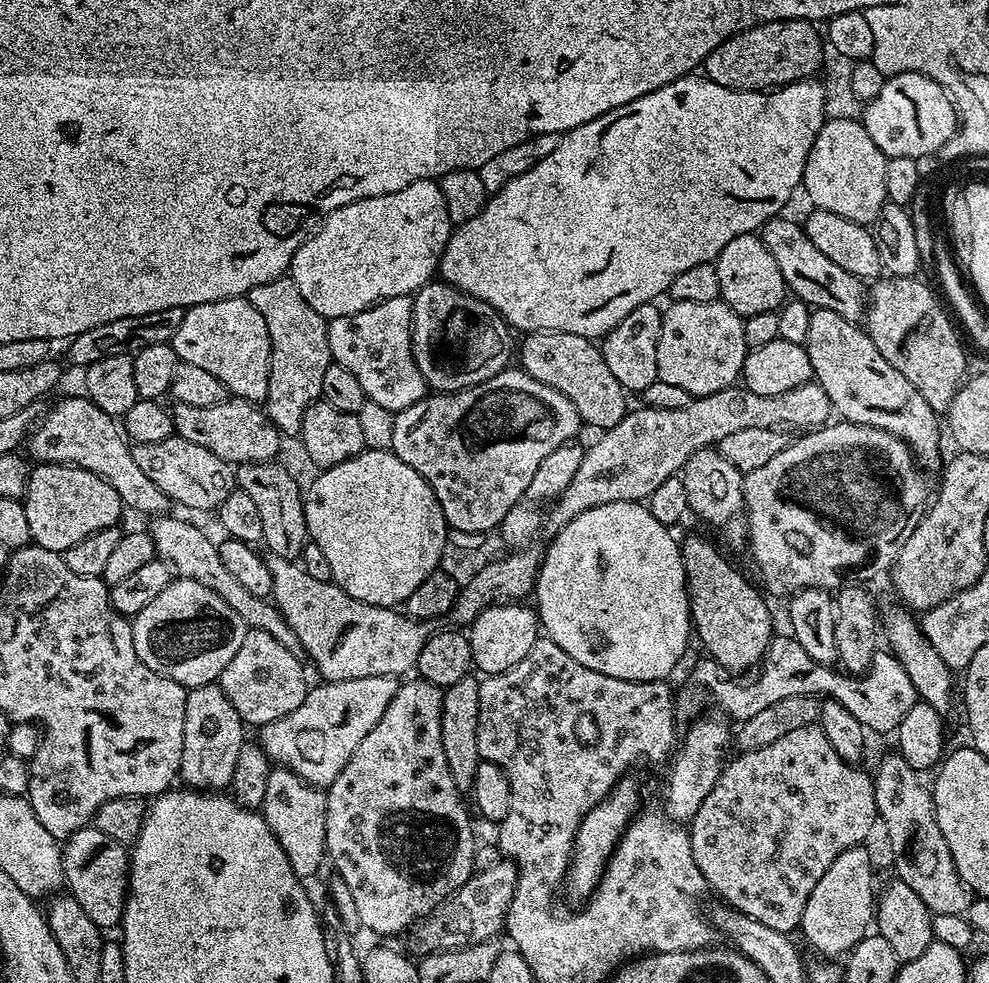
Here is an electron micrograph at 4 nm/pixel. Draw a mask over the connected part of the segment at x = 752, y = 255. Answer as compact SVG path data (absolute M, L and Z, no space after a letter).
M747 232L726 242L714 263L718 270L720 300L730 305L741 318L777 311L784 303L786 285L782 278L782 270L778 262L774 262L774 254L766 250L759 235Z

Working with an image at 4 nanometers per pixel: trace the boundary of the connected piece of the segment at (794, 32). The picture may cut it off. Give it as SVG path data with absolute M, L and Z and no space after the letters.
M771 20L736 32L704 59L703 75L739 92L766 92L817 75L826 44L811 20Z

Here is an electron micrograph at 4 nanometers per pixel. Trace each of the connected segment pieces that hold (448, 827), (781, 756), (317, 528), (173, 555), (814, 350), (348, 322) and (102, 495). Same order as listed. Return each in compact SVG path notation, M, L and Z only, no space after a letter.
M419 678L413 680L405 679L397 687L390 706L378 718L378 724L362 742L358 742L358 750L346 762L342 774L334 778L334 782L328 785L326 795L326 853L330 864L333 864L335 875L342 877L350 888L351 897L358 906L358 913L365 929L377 932L380 936L392 936L395 932L411 929L421 918L429 914L439 906L442 901L447 900L452 893L467 882L474 874L473 860L478 847L478 840L472 837L472 824L468 821L468 812L464 809L465 797L454 786L454 778L450 778L450 766L446 766L446 754L442 750L442 702L444 693L437 684L431 684Z
M809 726L802 730L793 730L790 734L785 734L782 738L778 738L778 742L770 742L770 746L762 746L755 748L749 752L740 752L736 757L729 759L724 765L724 769L720 771L718 782L714 782L714 790L710 790L710 794L706 794L706 802L702 802L702 806L698 806L698 814L694 814L694 818L690 821L690 831L688 837L690 838L690 846L694 850L694 862L698 862L698 870L702 870L704 883L709 889L712 888L717 892L719 899L727 904L730 908L736 908L742 914L746 914L750 918L754 918L754 922L762 922L762 926L770 926L770 930L778 930L779 932L786 932L789 934L795 933L800 926L800 919L806 910L806 902L810 902L810 894L814 894L814 886L818 886L822 874L826 874L826 870L830 870L830 865L834 863L834 858L838 858L838 854L842 854L850 848L857 848L865 843L864 839L872 832L872 827L877 827L878 817L876 815L876 799L874 798L874 780L871 775L868 776L860 769L860 766L853 766L847 764L842 757L840 757L834 750L834 746L830 746L830 742L826 738L826 734L818 726Z
M367 449L346 462L338 462L338 466L323 469L319 475L320 477L309 488L307 486L303 493L304 518L307 539L320 547L323 556L326 557L326 562L330 562L332 583L339 586L346 594L350 594L350 598L354 598L358 602L366 602L383 608L396 608L403 605L404 601L410 598L410 594L414 594L414 590L418 590L418 586L422 586L422 582L426 582L426 578L439 569L443 548L450 540L450 529L444 520L438 498L434 498L434 494L428 483L422 478L422 474L418 474L418 470L406 466L406 462L402 462L402 458L398 458L391 450Z
M161 514L151 521L150 535L153 553L163 560L179 579L202 582L206 590L214 590L214 594L218 594L218 598L222 598L222 602L226 602L226 606L230 606L230 610L234 610L234 614L242 618L245 629L266 630L266 634L278 638L278 642L282 642L286 650L299 653L300 643L294 630L290 630L288 623L280 617L280 611L271 599L258 594L250 594L250 590L246 590L246 586L242 586L238 578L234 578L230 570L226 570L216 549L217 541L211 540L202 529L195 528L194 525L187 524L186 521L172 515Z
M817 308L810 318L810 334L806 347L815 383L819 384L820 389L826 394L826 398L832 403L833 413L841 421L870 426L894 434L908 445L921 469L927 470L934 467L936 463L937 465L941 463L941 417L932 409L930 402L926 402L926 398L922 398L922 394L918 394L918 390L914 390L914 386L910 386L910 382L906 382L906 378L898 374L898 370L894 370L894 366L890 366L890 362L886 362L882 354L878 354L878 346L874 346L867 331L859 323L834 314L834 310Z
M395 296L358 314L328 321L328 341L333 361L346 366L346 370L350 370L354 378L358 378L358 383L369 401L384 406L393 414L406 410L406 406L414 406L414 402L423 400L426 395L422 370L418 370L412 353L412 301L412 296Z
M37 463L32 469L32 477L23 502L26 518L30 522L32 544L51 552L62 554L70 546L82 542L82 538L107 528L117 527L121 523L119 520L122 505L118 498L118 490L114 490L114 486L110 486L110 482L106 482L98 474L85 468L75 468L73 464Z

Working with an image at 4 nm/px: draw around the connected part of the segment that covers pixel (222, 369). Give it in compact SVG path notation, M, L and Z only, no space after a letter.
M243 296L202 302L193 308L187 309L182 318L182 326L178 326L178 334L170 342L176 351L177 361L199 366L200 369L214 374L228 388L235 399L248 400L254 405L259 405L266 398L266 386L270 378L270 330L266 326L266 318L258 314L258 310Z

